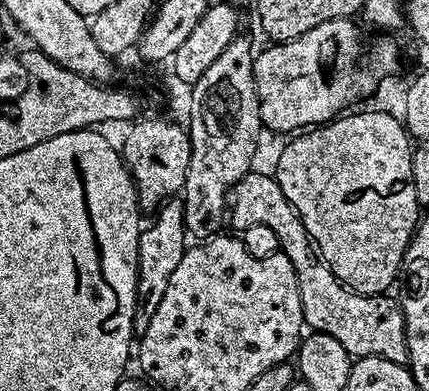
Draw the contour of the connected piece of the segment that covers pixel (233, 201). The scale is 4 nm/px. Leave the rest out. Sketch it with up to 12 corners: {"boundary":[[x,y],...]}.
{"boundary":[[276,176],[233,186],[228,228],[263,223],[295,267],[303,322],[354,359],[408,366],[400,304],[342,285]]}

